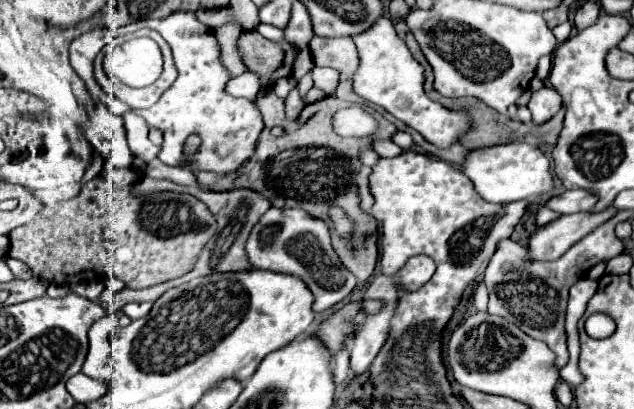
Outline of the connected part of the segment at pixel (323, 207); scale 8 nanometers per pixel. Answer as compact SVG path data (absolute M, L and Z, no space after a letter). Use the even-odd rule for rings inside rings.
M266 89L266 95L256 97L254 103L256 103L258 111L262 113L264 129L262 129L262 133L260 133L260 137L258 137L256 149L254 149L254 153L250 155L250 159L248 159L236 173L232 173L232 175L220 175L220 177L218 177L218 175L208 173L208 171L198 171L198 173L194 173L196 179L198 179L198 183L202 183L202 185L206 185L206 187L210 187L210 189L214 189L214 191L218 191L218 189L230 189L230 185L232 185L232 187L252 187L254 191L260 191L262 195L266 195L266 199L270 199L270 203L272 203L274 207L302 207L308 215L312 215L312 217L316 217L316 219L324 219L326 223L330 223L328 217L326 217L328 207L330 207L330 205L342 207L342 209L356 221L356 227L358 227L358 229L356 229L356 235L354 235L354 249L356 249L356 253L354 253L352 257L340 257L340 261L342 261L342 265L344 265L358 281L366 281L366 279L374 273L374 267L376 267L376 261L378 261L378 247L376 247L376 241L378 241L378 223L376 223L368 213L360 211L360 207L358 207L360 199L358 199L358 195L356 195L354 177L356 177L356 173L358 173L358 169L360 169L358 153L360 153L362 149L368 149L368 147L370 147L370 137L340 137L340 135L332 129L332 117L334 117L334 113L336 113L338 109L350 107L352 103L344 103L344 101L340 101L340 99L336 99L336 97L326 97L324 103L316 103L316 109L314 109L314 103L312 103L312 105L306 105L306 109L300 113L300 117L298 117L296 121L292 121L292 123L288 123L288 121L284 119L284 103L282 103L280 97L276 97L274 89ZM276 125L286 127L282 137L274 137L274 135L270 133L270 129L276 127ZM308 149L326 149L328 153L304 153L304 151L308 151Z

